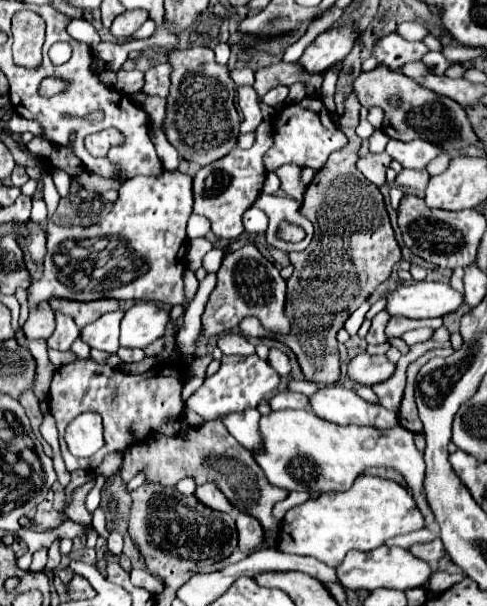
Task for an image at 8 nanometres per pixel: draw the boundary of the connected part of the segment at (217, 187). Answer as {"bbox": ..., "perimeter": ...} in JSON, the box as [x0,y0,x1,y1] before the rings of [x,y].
{"bbox":[192,121,272,239],"perimeter":[[[262,121],[262,125],[256,129],[256,141],[250,149],[236,147],[232,153],[228,153],[228,157],[222,157],[220,161],[214,161],[212,165],[198,169],[194,175],[194,181],[192,181],[194,213],[204,215],[212,223],[212,233],[220,239],[238,239],[240,233],[244,233],[242,215],[258,199],[266,179],[262,157],[272,145],[268,129],[270,125]]]}

